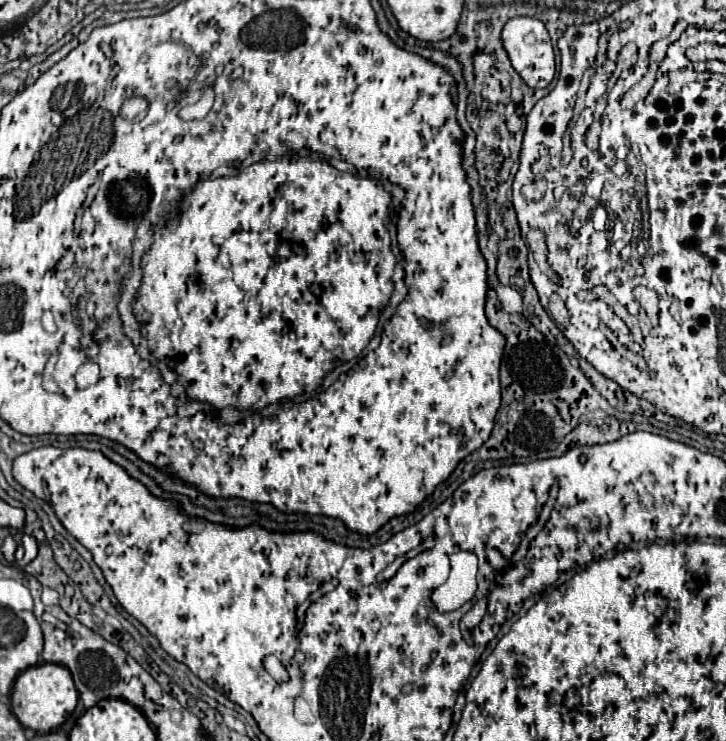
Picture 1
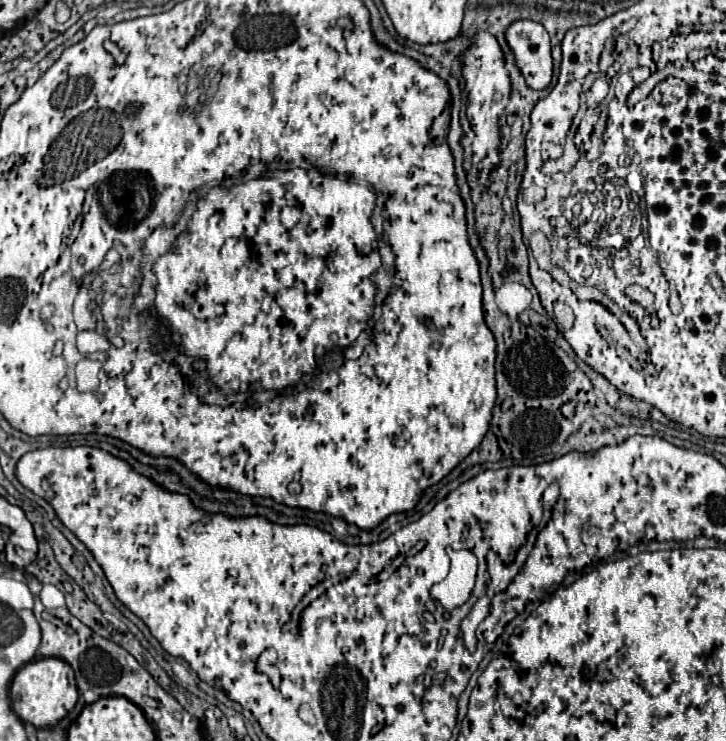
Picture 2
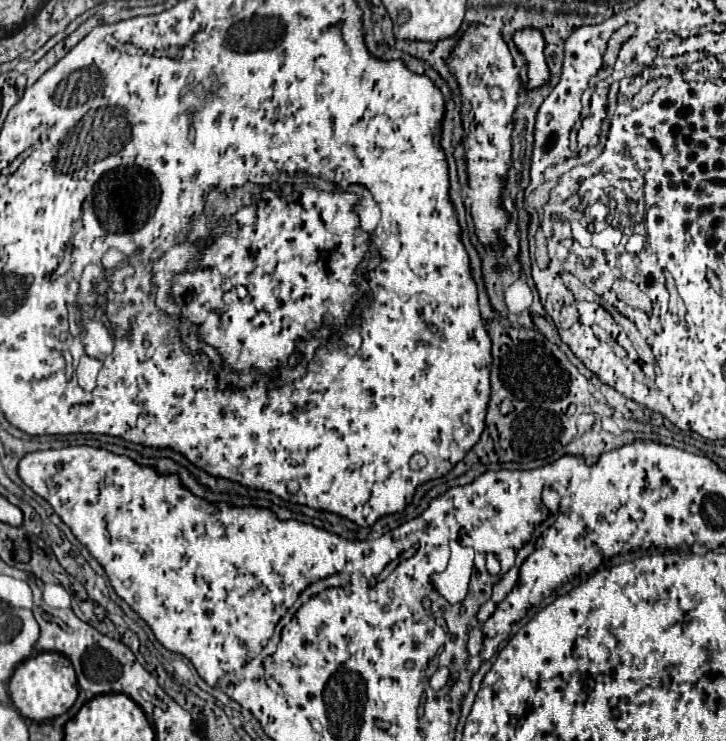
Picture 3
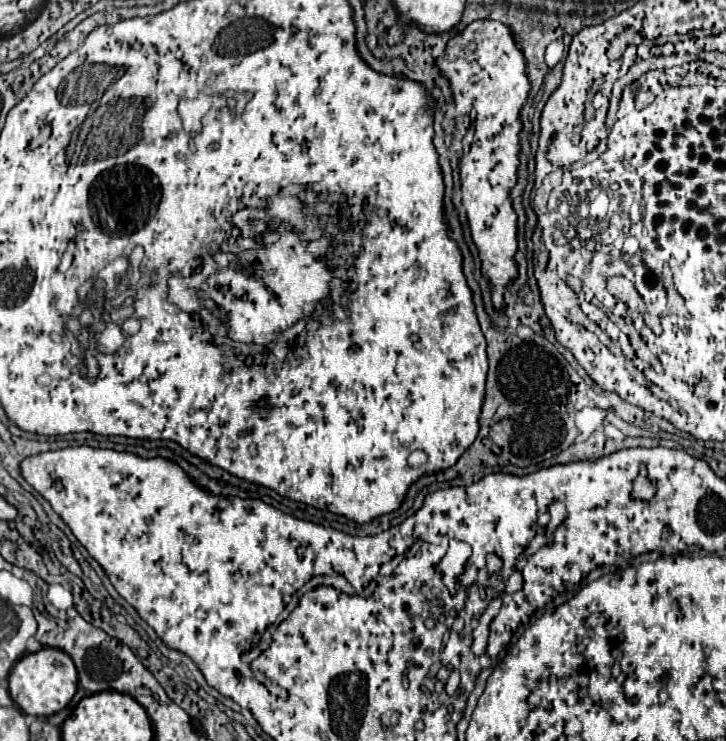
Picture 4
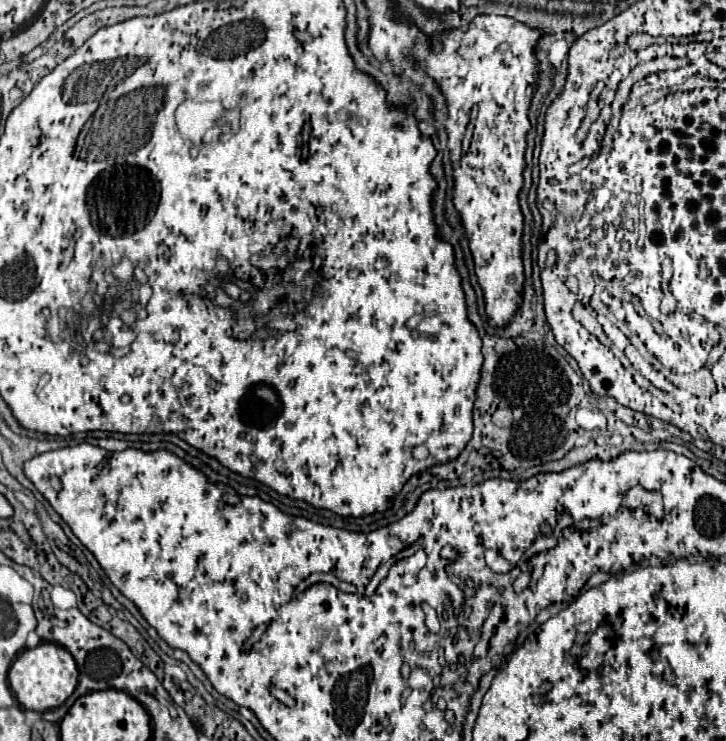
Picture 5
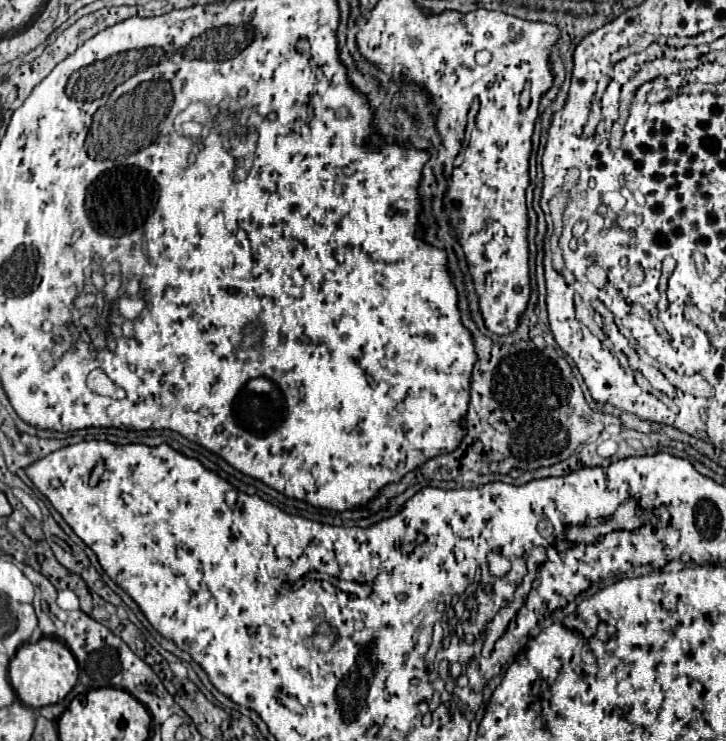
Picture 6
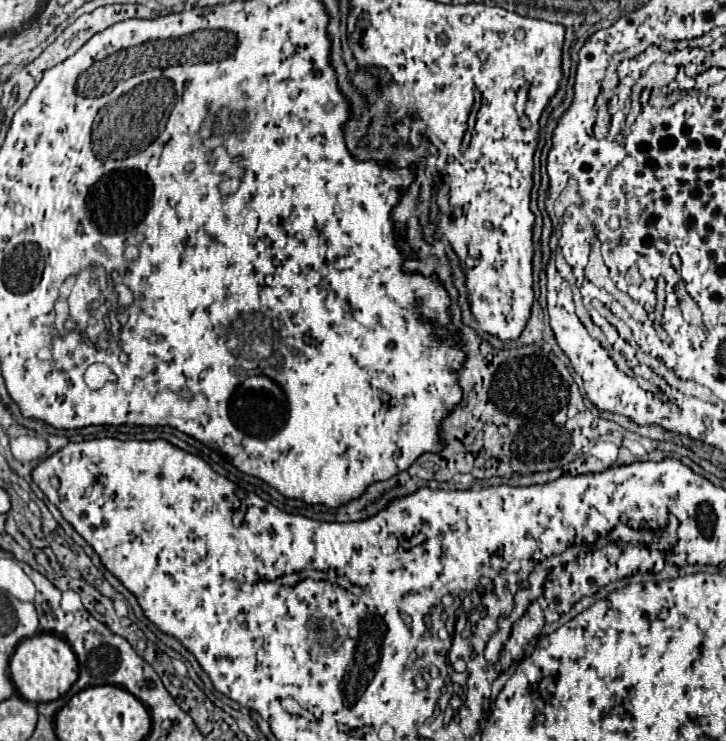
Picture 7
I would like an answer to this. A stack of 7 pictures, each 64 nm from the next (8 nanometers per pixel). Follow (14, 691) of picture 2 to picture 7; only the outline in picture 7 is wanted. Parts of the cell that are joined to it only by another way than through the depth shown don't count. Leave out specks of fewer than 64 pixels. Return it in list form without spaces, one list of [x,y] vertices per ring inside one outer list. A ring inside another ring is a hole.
[[[40,632],[30,638],[24,638],[16,646],[16,652],[10,658],[10,676],[22,698],[36,702],[36,704],[52,702],[52,700],[60,698],[62,694],[66,694],[70,690],[72,682],[76,682],[78,660],[76,660],[76,654],[72,652],[70,644],[64,638],[50,634],[50,632]]]

